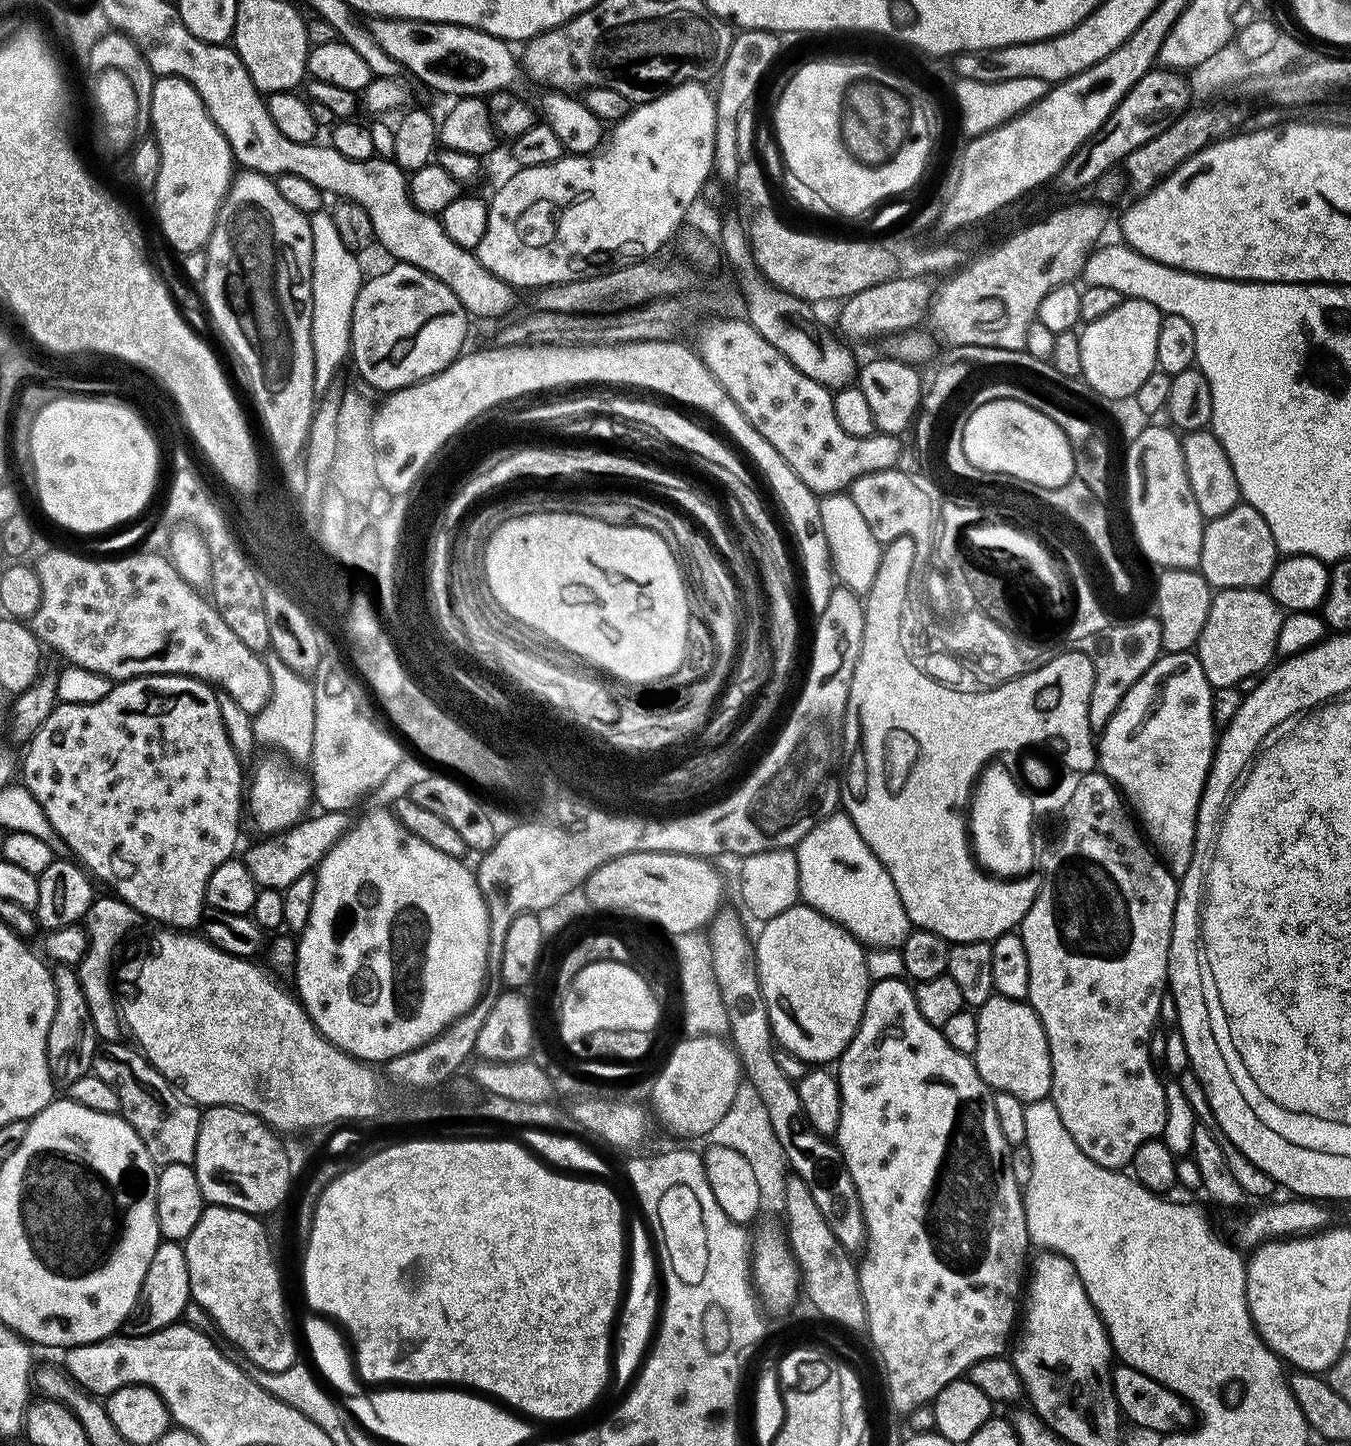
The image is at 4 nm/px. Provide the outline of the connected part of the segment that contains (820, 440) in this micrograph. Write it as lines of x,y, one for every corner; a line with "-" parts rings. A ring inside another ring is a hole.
708,318
703,322
694,343
700,361
718,378
722,390
734,398
734,406
746,414
750,426
782,454
790,470
817,497
843,493
862,474
881,472
901,463
899,435
852,438
846,434
838,422
830,389
802,374
746,319

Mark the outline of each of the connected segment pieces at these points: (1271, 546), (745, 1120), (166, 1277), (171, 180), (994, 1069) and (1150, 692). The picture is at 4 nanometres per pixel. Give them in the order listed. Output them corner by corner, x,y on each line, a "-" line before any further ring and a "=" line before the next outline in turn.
1243,502
1234,506
1234,510
1226,510
1218,518
1208,520
1202,534
1201,560
1198,570
1206,578
1213,590
1222,588
1264,588
1270,574
1274,574
1274,566
1278,559
1274,534
1270,534
1270,526
1266,526
1266,518
1254,510
1254,506
=
747,1082
741,1085
741,1089
735,1094
734,1102
730,1104
730,1109
726,1110
726,1114
715,1124
710,1140
711,1143
738,1150
746,1158
753,1168
753,1175
756,1175
761,1213
766,1216
781,1215
785,1210
784,1192
790,1169
784,1159
778,1136
770,1123
770,1114
767,1113
756,1087
=
164,1240
150,1262
150,1270
146,1270
146,1278
142,1278
142,1290
138,1290
134,1310
126,1321
127,1335
154,1334
166,1326
177,1323
191,1300
190,1270
186,1270
184,1245
174,1240
=
162,76
155,81
152,98
151,131
160,148
161,168
154,191
156,198
156,216
160,219
160,228
164,236
180,251
180,254
198,251
205,247
214,230
214,222
220,212
220,204
228,196
228,187
232,185
234,161
232,151
218,126
210,118
198,90
190,86
181,76
=
993,996
975,1013
978,1028
978,1042
974,1053
978,1074
987,1083
989,1088
997,1093
1005,1092
1016,1100
1024,1100
1025,1105
1030,1105
1035,1100
1047,1100
1051,1090
1051,1054
1047,1042
1046,1030
1039,1020
1038,1014
1028,1002
=
1195,651
1161,655
1130,686
1121,704
1098,736
1098,768
1120,789
1131,811
1138,817
1143,835
1150,841
1168,873
1180,878
1190,870
1194,858
1196,815
1210,774
1218,743
1216,716
1212,713
1214,689
1202,670

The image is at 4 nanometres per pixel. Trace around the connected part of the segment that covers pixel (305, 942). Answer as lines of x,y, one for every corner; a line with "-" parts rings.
392,810
365,811
365,816
351,825
343,836
334,842
330,851
325,854
315,869
316,885
314,886
314,902
310,906
310,918
303,932
296,940
295,995
308,1012
317,1030
334,1046
348,1052
357,1060
365,1062
387,1062
407,1052
422,1047
428,1040
434,1039
444,1028
451,1026
460,1015
466,1014
475,1007
485,989
485,972
487,970
486,954
490,938
490,922
488,921
487,902
480,892
476,873
463,863
463,859
442,854
442,850
434,850
430,842
413,834
411,827
404,824
392,813

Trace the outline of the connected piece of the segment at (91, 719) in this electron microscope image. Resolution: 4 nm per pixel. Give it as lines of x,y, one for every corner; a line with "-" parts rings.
174,674
139,676
133,680
121,680
113,683
112,689
106,694
106,698
98,698
98,702
90,702
89,704
57,703
56,709
48,715
46,722
42,722
40,729
33,734
31,740
27,741
25,748
28,749
24,752
23,785
30,790
30,794
34,794
34,798
38,798
38,806
42,806
46,818
50,818
50,826
59,836
61,845
65,849
68,847
73,852
71,855
97,881
112,880
112,876
210,876
210,874
214,874
214,870
218,870
218,866
222,866
222,862
233,859
237,855
236,843
240,840
240,812
242,816
242,807
246,802
246,772
240,769
240,760
236,757
236,748
232,745
231,738
228,737
228,728
224,725
224,712
220,709
219,699
221,700
221,697
218,695
217,689
213,688
211,684
204,683
202,680
196,680
192,676
175,676

